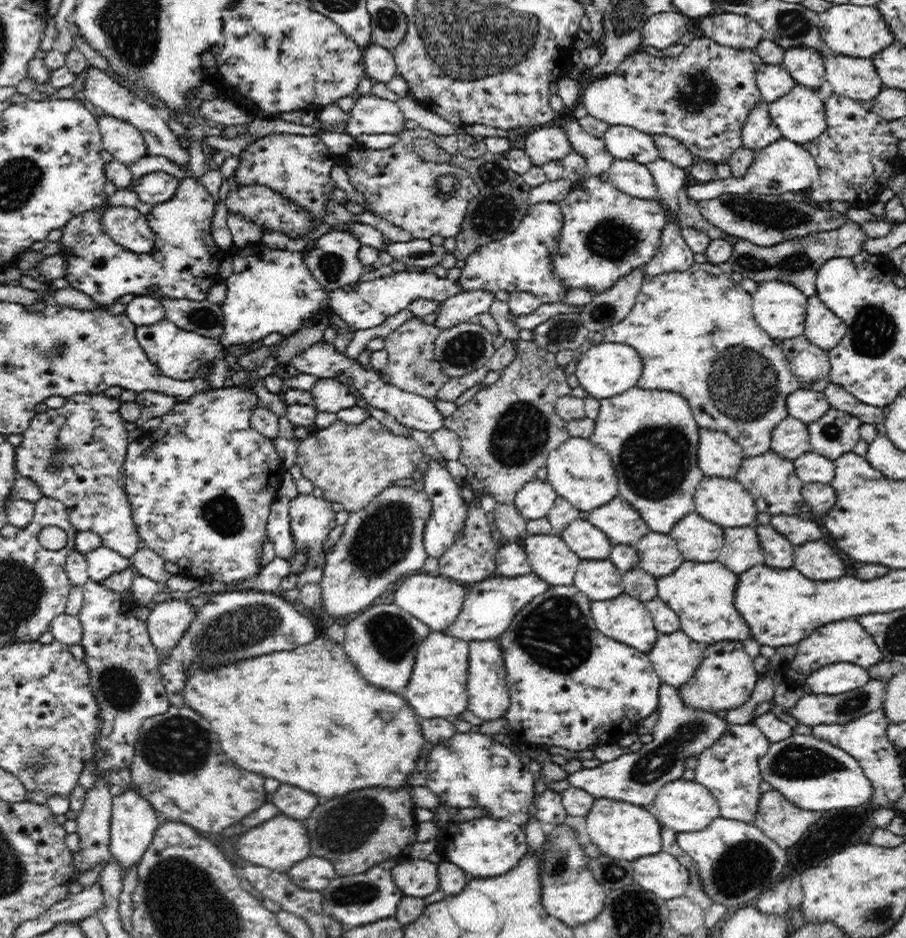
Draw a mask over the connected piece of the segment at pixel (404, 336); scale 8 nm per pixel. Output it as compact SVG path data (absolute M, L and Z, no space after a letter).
M413 317L386 336L384 340L388 362L384 371L390 376L387 383L430 400L436 398L440 388L451 379L434 352L435 338L439 334L440 328L435 324L428 324L420 317Z

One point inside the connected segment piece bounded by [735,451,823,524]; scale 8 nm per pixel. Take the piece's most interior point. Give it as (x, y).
(772, 481)

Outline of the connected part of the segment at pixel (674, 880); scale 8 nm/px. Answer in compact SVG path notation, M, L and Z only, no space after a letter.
M662 850L633 860L634 882L653 892L658 898L669 901L686 894L688 871L680 861Z

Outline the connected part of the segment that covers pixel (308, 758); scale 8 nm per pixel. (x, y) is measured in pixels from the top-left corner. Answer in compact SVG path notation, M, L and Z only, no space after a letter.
M318 637L306 644L306 646L300 646L295 650L258 656L258 658L252 658L252 660L236 662L232 666L220 666L216 670L190 670L190 678L186 682L183 697L187 707L206 718L209 725L212 724L218 738L222 738L219 742L219 744L222 744L220 749L222 752L226 752L226 756L230 760L234 760L234 764L238 764L244 770L268 776L268 778L276 778L281 784L298 786L298 788L308 790L308 792L312 792L316 796L336 798L336 796L344 796L348 792L362 790L362 788L364 790L366 788L384 788L385 790L400 792L404 788L411 788L407 781L411 773L422 766L422 759L419 754L427 740L424 740L422 725L420 725L421 718L414 711L414 708L410 707L409 702L402 694L373 686L372 683L363 680L356 666L345 654L341 644L325 638Z

